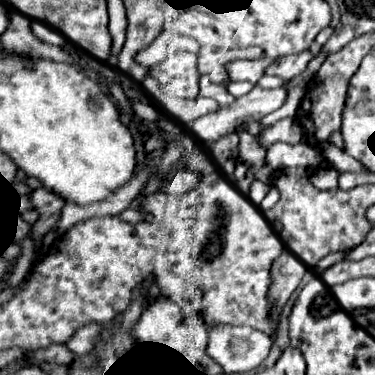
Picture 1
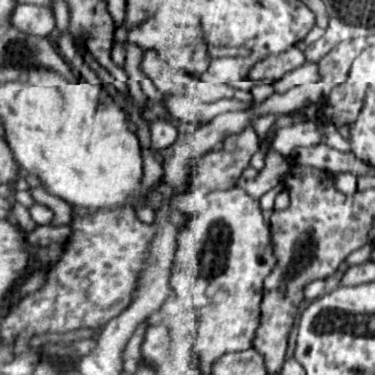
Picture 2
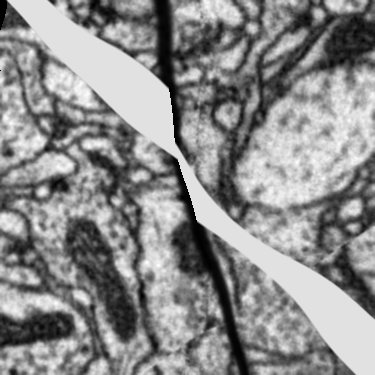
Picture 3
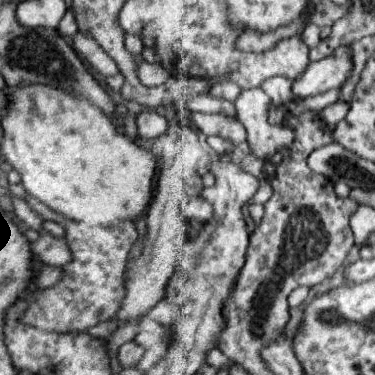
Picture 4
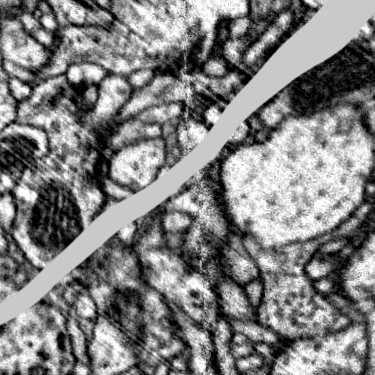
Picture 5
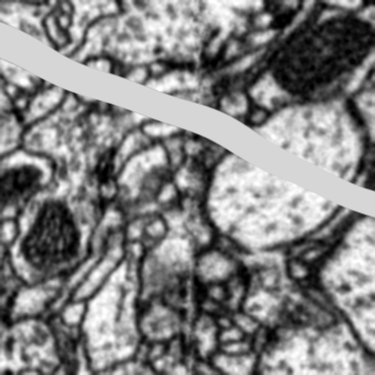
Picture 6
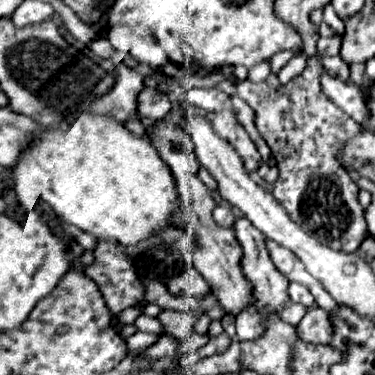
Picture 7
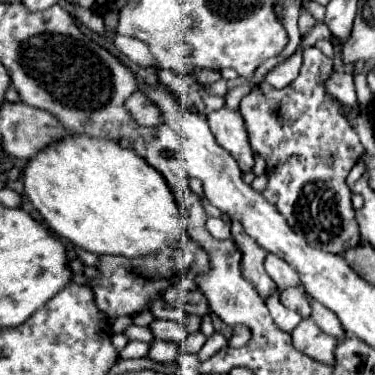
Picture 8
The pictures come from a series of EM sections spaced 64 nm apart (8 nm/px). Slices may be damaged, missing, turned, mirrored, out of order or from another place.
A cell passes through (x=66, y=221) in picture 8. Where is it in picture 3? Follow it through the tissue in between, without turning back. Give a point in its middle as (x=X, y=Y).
(x=310, y=141)

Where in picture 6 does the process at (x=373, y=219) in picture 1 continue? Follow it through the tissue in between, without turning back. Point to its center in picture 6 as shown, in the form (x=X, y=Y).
(x=7, y=230)

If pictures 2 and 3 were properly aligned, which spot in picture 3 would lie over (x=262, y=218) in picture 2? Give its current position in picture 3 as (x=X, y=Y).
(x=137, y=222)

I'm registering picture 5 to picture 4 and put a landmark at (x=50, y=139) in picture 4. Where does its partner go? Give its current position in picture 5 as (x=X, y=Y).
(x=332, y=148)

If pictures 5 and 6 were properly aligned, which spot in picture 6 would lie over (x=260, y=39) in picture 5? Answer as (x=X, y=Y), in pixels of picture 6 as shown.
(x=275, y=38)

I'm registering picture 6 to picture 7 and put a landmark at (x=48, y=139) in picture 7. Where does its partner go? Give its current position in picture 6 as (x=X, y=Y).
(x=325, y=120)

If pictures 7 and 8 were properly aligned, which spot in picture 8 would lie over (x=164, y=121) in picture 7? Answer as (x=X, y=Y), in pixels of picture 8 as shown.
(x=158, y=129)

